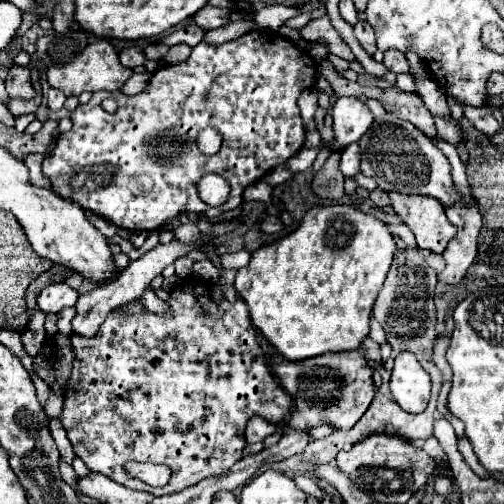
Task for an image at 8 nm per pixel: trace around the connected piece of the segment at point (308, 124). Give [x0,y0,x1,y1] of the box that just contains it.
[298,89,318,131]

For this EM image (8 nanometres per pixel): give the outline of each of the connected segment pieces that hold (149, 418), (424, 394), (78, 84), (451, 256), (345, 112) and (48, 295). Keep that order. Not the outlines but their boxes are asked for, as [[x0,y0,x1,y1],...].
[[58,275,292,497],[390,353,430,413],[46,39,132,97],[438,199,482,285],[334,97,374,147],[38,283,78,313]]

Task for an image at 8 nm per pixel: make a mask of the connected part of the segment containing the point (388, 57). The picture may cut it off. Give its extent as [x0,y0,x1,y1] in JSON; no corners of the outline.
[384,49,410,75]

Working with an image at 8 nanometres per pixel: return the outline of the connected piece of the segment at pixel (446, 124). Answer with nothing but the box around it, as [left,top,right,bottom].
[436,117,460,145]

